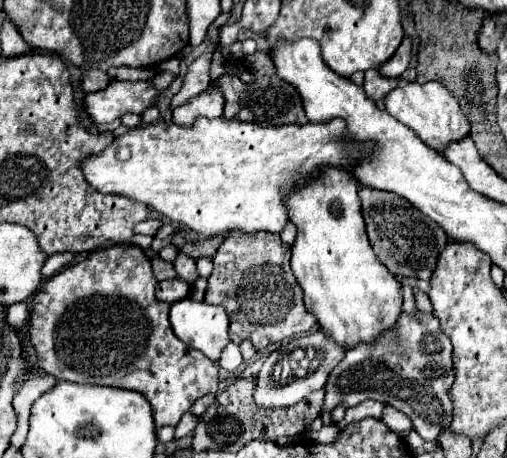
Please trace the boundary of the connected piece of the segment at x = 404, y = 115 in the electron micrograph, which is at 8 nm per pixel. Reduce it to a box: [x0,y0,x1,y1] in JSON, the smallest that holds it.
[385,80,469,150]

